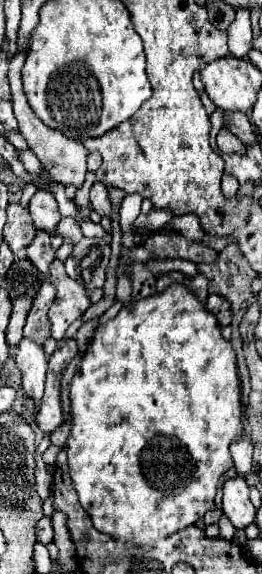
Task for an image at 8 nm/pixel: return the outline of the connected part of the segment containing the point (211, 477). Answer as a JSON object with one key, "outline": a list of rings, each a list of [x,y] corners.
{"outline":[[[171,284],[163,292],[157,292],[153,296],[141,298],[133,304],[125,304],[119,314],[109,320],[107,324],[99,326],[95,330],[95,336],[83,356],[83,362],[79,370],[75,372],[71,386],[71,436],[67,438],[67,452],[69,452],[69,474],[73,480],[73,488],[79,494],[81,506],[91,514],[93,526],[115,540],[121,542],[133,542],[133,544],[151,544],[157,538],[165,538],[167,534],[173,534],[177,530],[183,530],[197,520],[203,518],[203,514],[211,508],[215,508],[215,492],[221,484],[221,476],[233,466],[229,444],[241,434],[241,404],[239,404],[239,376],[237,376],[237,364],[235,364],[235,352],[231,348],[231,342],[221,336],[221,328],[215,322],[215,316],[201,304],[189,288],[183,284]]]}

